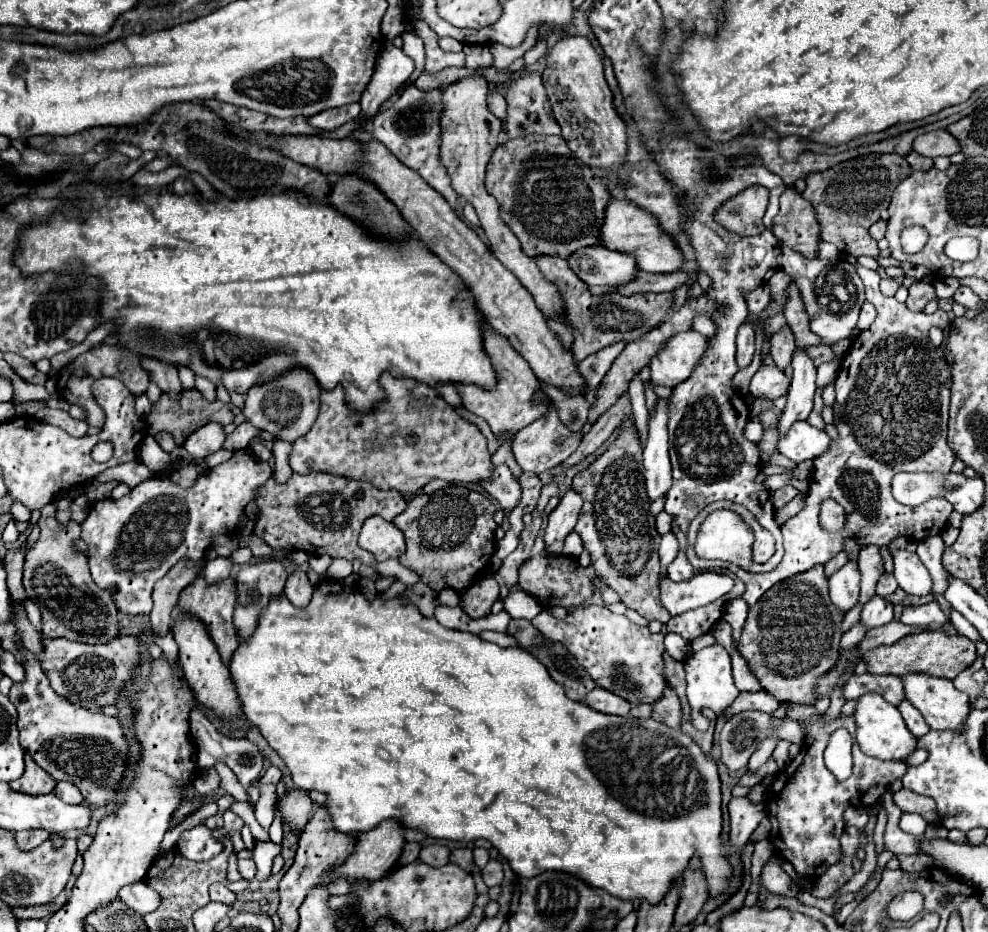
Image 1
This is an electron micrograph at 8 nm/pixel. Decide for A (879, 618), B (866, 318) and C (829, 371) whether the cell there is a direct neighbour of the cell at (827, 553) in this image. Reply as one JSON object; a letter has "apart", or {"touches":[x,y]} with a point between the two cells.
{"A":"apart","B":{"touches":[876,314]},"C":{"touches":[837,371]}}

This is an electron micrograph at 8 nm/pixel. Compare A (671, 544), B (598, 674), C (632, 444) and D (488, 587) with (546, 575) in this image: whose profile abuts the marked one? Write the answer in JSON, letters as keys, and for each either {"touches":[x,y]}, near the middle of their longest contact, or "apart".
{"A":"apart","B":{"touches":[580,606]},"C":{"touches":[594,569]},"D":"apart"}

